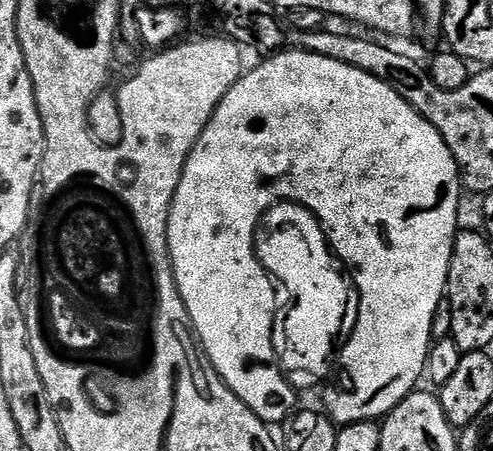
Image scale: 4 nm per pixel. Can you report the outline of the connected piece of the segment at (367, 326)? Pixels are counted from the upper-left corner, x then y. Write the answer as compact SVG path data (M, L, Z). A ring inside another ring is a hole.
M283 49L263 58L266 60L259 67L254 67L251 71L249 68L238 83L228 89L228 93L212 113L204 133L200 133L200 141L196 141L192 153L187 157L186 168L180 177L180 185L176 189L176 197L172 201L168 217L168 245L170 263L174 267L174 280L188 309L188 317L194 327L197 342L218 376L263 423L285 424L296 405L290 400L290 387L286 387L286 383L278 379L278 371L270 367L270 311L274 308L274 295L270 295L270 283L266 283L266 275L262 275L258 263L254 263L254 255L250 255L250 230L254 227L256 213L261 213L266 203L279 199L282 195L292 197L292 201L300 201L303 205L314 207L314 211L322 215L322 223L326 223L326 239L334 239L334 247L338 247L346 263L354 267L354 275L358 275L358 283L362 287L362 319L358 319L358 332L352 340L350 377L342 386L338 407L334 407L330 418L338 425L369 419L378 421L389 415L392 409L396 409L396 405L400 405L400 401L404 401L404 397L408 397L410 392L419 386L418 378L421 380L426 370L426 358L432 346L432 319L436 307L446 293L452 249L460 234L458 206L462 203L462 195L464 196L462 176L458 174L458 166L448 145L444 145L444 137L440 137L435 127L424 117L420 117L420 113L416 113L416 109L412 109L412 105L408 105L408 101L404 101L404 97L400 97L396 89L391 89L389 85L384 85L384 81L372 77L372 73L364 73L364 69L344 65L344 61L332 61L332 57L320 57L311 51L290 50Z

